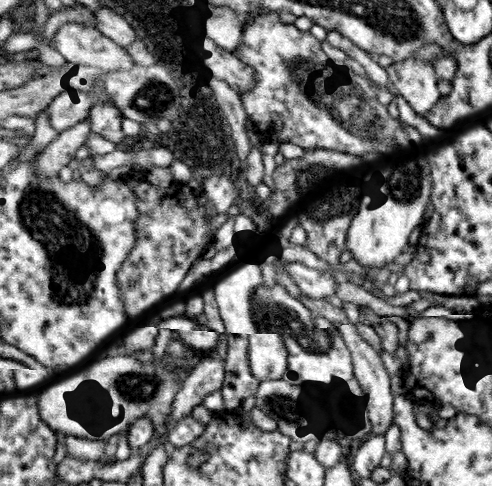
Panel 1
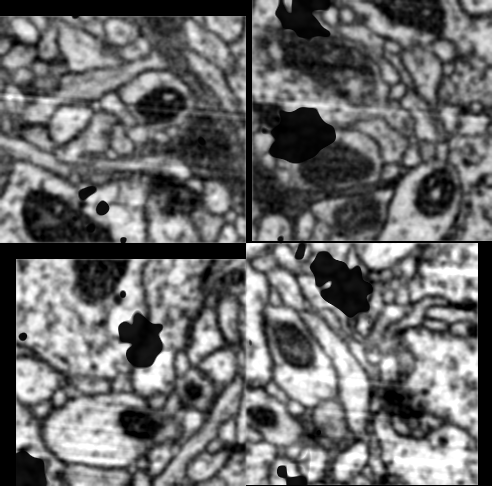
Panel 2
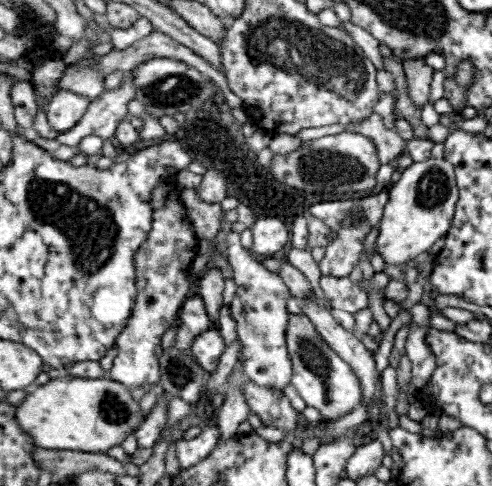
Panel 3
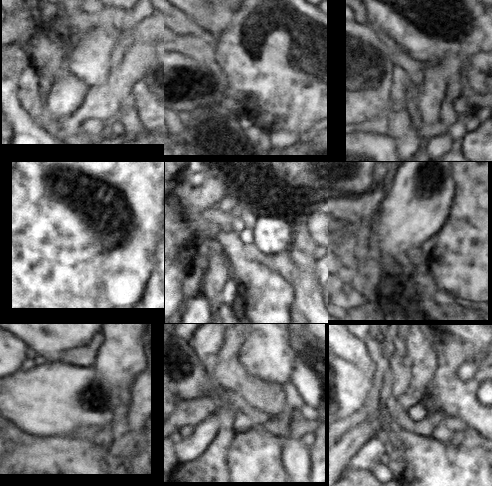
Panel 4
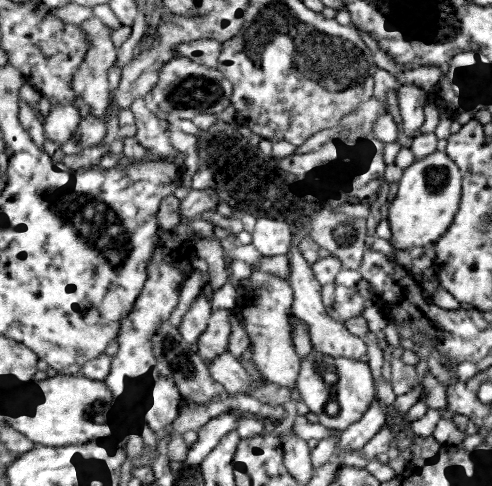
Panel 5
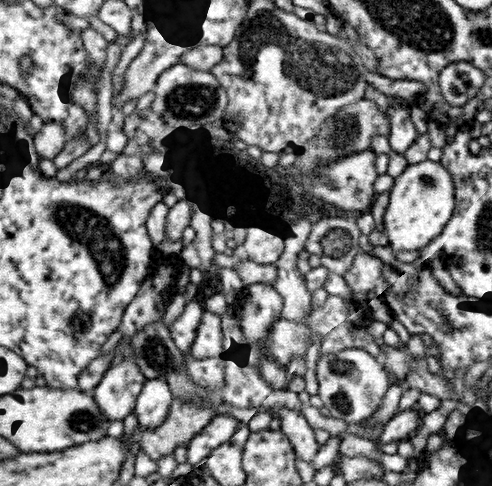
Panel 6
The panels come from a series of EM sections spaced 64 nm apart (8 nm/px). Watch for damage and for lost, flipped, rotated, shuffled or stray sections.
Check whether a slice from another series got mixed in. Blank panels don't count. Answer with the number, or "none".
none

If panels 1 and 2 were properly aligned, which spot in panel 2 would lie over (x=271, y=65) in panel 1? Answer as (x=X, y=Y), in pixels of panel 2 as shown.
(x=280, y=47)

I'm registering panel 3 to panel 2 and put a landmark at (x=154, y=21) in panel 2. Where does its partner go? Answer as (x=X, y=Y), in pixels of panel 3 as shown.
(x=155, y=5)

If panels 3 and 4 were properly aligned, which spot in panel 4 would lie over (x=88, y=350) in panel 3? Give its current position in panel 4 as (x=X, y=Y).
(x=75, y=337)

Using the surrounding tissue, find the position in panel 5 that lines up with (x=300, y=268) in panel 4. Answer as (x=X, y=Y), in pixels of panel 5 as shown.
(x=299, y=270)

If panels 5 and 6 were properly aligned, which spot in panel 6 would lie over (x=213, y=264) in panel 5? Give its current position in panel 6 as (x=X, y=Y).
(x=204, y=272)

